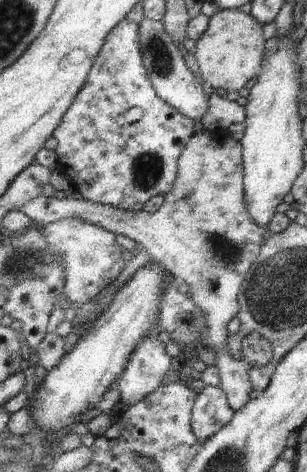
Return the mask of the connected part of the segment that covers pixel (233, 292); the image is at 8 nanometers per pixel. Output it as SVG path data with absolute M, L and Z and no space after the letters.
M198 131L179 157L175 188L164 196L165 204L157 212L141 210L126 213L123 208L97 204L82 197L59 200L44 195L21 208L21 212L43 227L71 216L99 225L112 233L128 236L143 246L152 261L161 262L179 283L185 282L191 300L205 312L203 316L207 320L207 332L200 338L198 347L215 352L220 387L235 413L251 402L249 394L254 390L254 385L250 380L252 366L230 351L231 335L227 324L238 318L246 276L262 255L267 240L274 235L268 226L259 224L251 216L251 210L247 208L245 179L244 152L240 141L215 140L208 136L208 132Z

